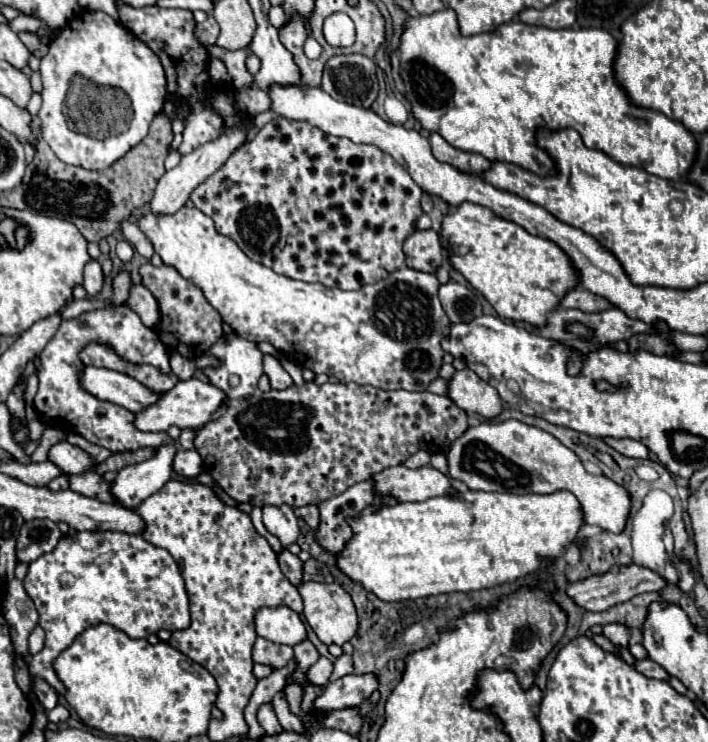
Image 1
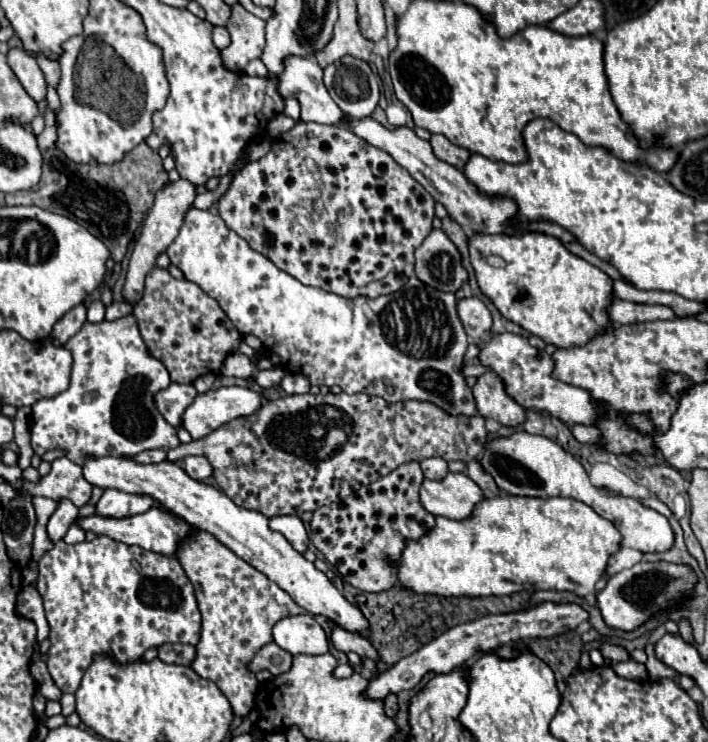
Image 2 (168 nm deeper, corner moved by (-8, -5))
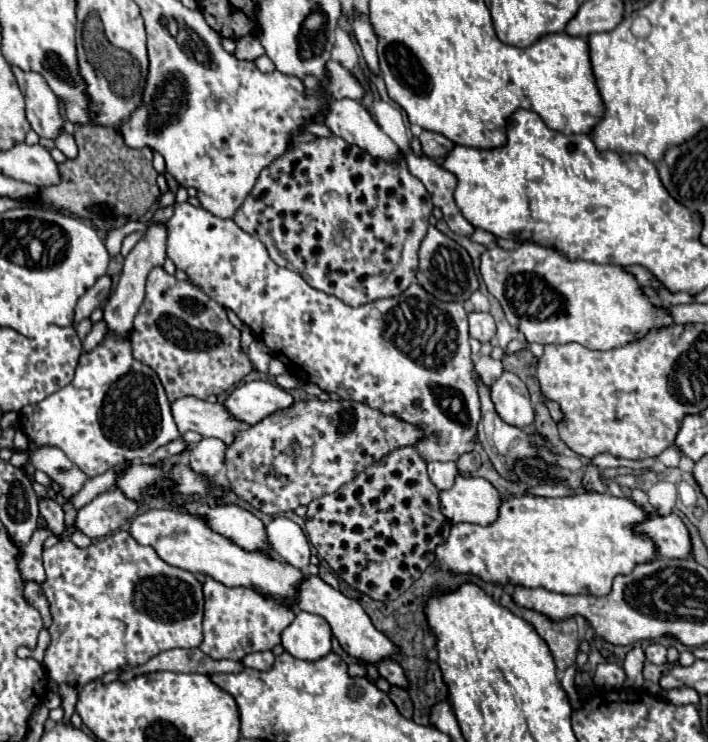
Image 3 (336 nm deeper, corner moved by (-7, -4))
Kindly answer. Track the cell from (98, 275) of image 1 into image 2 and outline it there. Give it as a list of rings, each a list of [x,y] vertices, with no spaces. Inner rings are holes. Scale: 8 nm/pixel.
[[[95,299],[91,301],[91,305],[87,307],[87,321],[91,323],[99,323],[105,319],[105,305],[101,299]]]

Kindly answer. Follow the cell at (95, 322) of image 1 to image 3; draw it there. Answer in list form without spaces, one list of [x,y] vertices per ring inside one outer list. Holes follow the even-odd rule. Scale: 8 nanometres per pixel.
[[[106,336],[90,354],[82,354],[74,380],[60,388],[58,392],[50,394],[38,404],[24,406],[18,414],[20,428],[28,436],[34,446],[58,446],[88,478],[104,474],[106,470],[122,464],[122,462],[138,462],[148,460],[156,448],[176,440],[180,436],[176,422],[170,412],[170,402],[166,392],[156,376],[156,372],[134,360],[132,346],[128,340],[116,340],[114,336]]]

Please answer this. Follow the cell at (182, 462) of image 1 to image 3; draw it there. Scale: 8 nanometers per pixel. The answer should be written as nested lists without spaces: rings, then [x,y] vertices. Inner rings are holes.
[[[202,438],[190,452],[190,468],[204,476],[216,476],[224,466],[226,444],[216,438]]]

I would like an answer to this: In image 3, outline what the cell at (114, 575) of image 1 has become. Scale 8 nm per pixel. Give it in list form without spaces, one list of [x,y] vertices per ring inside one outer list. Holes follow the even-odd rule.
[[[126,530],[112,532],[106,538],[102,538],[98,542],[92,542],[84,550],[74,546],[70,540],[62,540],[58,544],[54,544],[52,548],[44,550],[44,558],[42,560],[44,560],[44,568],[46,568],[46,582],[42,584],[42,588],[44,588],[44,594],[46,594],[48,602],[50,602],[50,612],[52,612],[52,618],[54,618],[52,626],[48,628],[48,632],[52,636],[52,642],[50,642],[50,648],[46,650],[46,656],[44,656],[44,670],[58,684],[70,684],[70,686],[78,688],[78,686],[84,686],[84,684],[88,684],[92,680],[98,680],[106,672],[114,672],[114,670],[126,672],[130,668],[146,664],[150,658],[158,656],[160,652],[166,652],[166,650],[172,650],[172,648],[196,648],[202,642],[202,616],[204,616],[202,580],[196,574],[192,574],[192,572],[186,572],[182,568],[174,568],[174,566],[166,564],[164,560],[160,560],[160,556],[156,556],[154,548],[138,544],[130,536],[130,532],[126,532]]]

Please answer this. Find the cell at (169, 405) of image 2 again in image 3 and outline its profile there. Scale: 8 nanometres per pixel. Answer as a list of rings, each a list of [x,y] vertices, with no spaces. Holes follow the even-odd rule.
[[[192,396],[172,402],[172,414],[182,434],[186,430],[194,430],[202,436],[220,438],[224,444],[232,444],[236,432],[250,428],[242,420],[232,420],[232,416],[224,412],[222,404],[210,404],[206,400],[198,400]]]

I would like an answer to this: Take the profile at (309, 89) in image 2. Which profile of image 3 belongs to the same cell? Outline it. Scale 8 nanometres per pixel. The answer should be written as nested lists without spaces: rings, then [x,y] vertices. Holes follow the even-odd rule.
[[[334,100],[328,106],[324,124],[332,128],[336,136],[364,148],[374,158],[402,162],[400,148],[380,130],[380,126],[372,120],[368,110],[356,100]]]

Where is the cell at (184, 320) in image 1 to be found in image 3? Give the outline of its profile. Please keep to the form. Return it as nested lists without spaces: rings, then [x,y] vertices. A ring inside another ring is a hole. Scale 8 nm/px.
[[[162,268],[148,274],[146,298],[136,314],[130,344],[132,356],[158,374],[170,402],[180,396],[206,400],[210,394],[222,394],[254,370],[248,354],[240,348],[240,332],[230,324],[226,310],[194,284],[180,282]]]

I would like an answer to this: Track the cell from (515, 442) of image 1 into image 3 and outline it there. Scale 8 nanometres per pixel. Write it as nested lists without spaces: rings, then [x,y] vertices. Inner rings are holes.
[[[676,514],[648,518],[646,522],[638,524],[636,530],[648,534],[654,540],[660,556],[668,556],[668,558],[690,558],[692,556],[690,532]]]

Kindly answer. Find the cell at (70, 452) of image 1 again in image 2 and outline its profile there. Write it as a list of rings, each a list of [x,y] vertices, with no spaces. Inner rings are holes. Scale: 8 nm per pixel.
[[[85,457],[83,477],[91,485],[101,489],[115,487],[125,493],[139,493],[153,497],[159,505],[183,517],[187,523],[209,531],[235,555],[239,555],[243,561],[247,561],[249,565],[265,573],[271,581],[275,581],[281,589],[285,589],[295,599],[295,603],[307,609],[309,613],[323,615],[349,631],[359,631],[361,635],[369,635],[369,627],[363,613],[335,589],[335,585],[327,579],[325,573],[315,569],[311,561],[307,561],[301,553],[297,553],[281,533],[269,529],[269,521],[265,515],[235,505],[219,489],[191,479],[177,463],[163,461],[157,465],[143,465],[119,457]]]

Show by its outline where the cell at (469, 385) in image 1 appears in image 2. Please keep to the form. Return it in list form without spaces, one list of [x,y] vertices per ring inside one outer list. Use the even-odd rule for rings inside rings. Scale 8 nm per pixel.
[[[493,371],[477,377],[477,383],[473,385],[473,399],[479,415],[483,417],[491,417],[507,427],[517,427],[525,421],[525,409],[505,393],[503,381]]]

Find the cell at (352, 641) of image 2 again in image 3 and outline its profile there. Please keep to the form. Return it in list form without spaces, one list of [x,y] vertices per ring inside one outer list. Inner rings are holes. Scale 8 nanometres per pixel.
[[[382,660],[382,662],[378,664],[378,672],[380,672],[380,676],[386,678],[392,686],[398,686],[398,688],[408,690],[410,682],[406,680],[404,670],[402,670],[402,666],[400,666],[396,660]]]

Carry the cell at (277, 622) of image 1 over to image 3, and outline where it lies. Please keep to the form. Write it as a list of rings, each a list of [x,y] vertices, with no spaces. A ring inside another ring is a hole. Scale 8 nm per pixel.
[[[296,612],[294,622],[282,632],[282,646],[294,658],[320,660],[332,650],[332,632],[324,618],[310,612]]]

